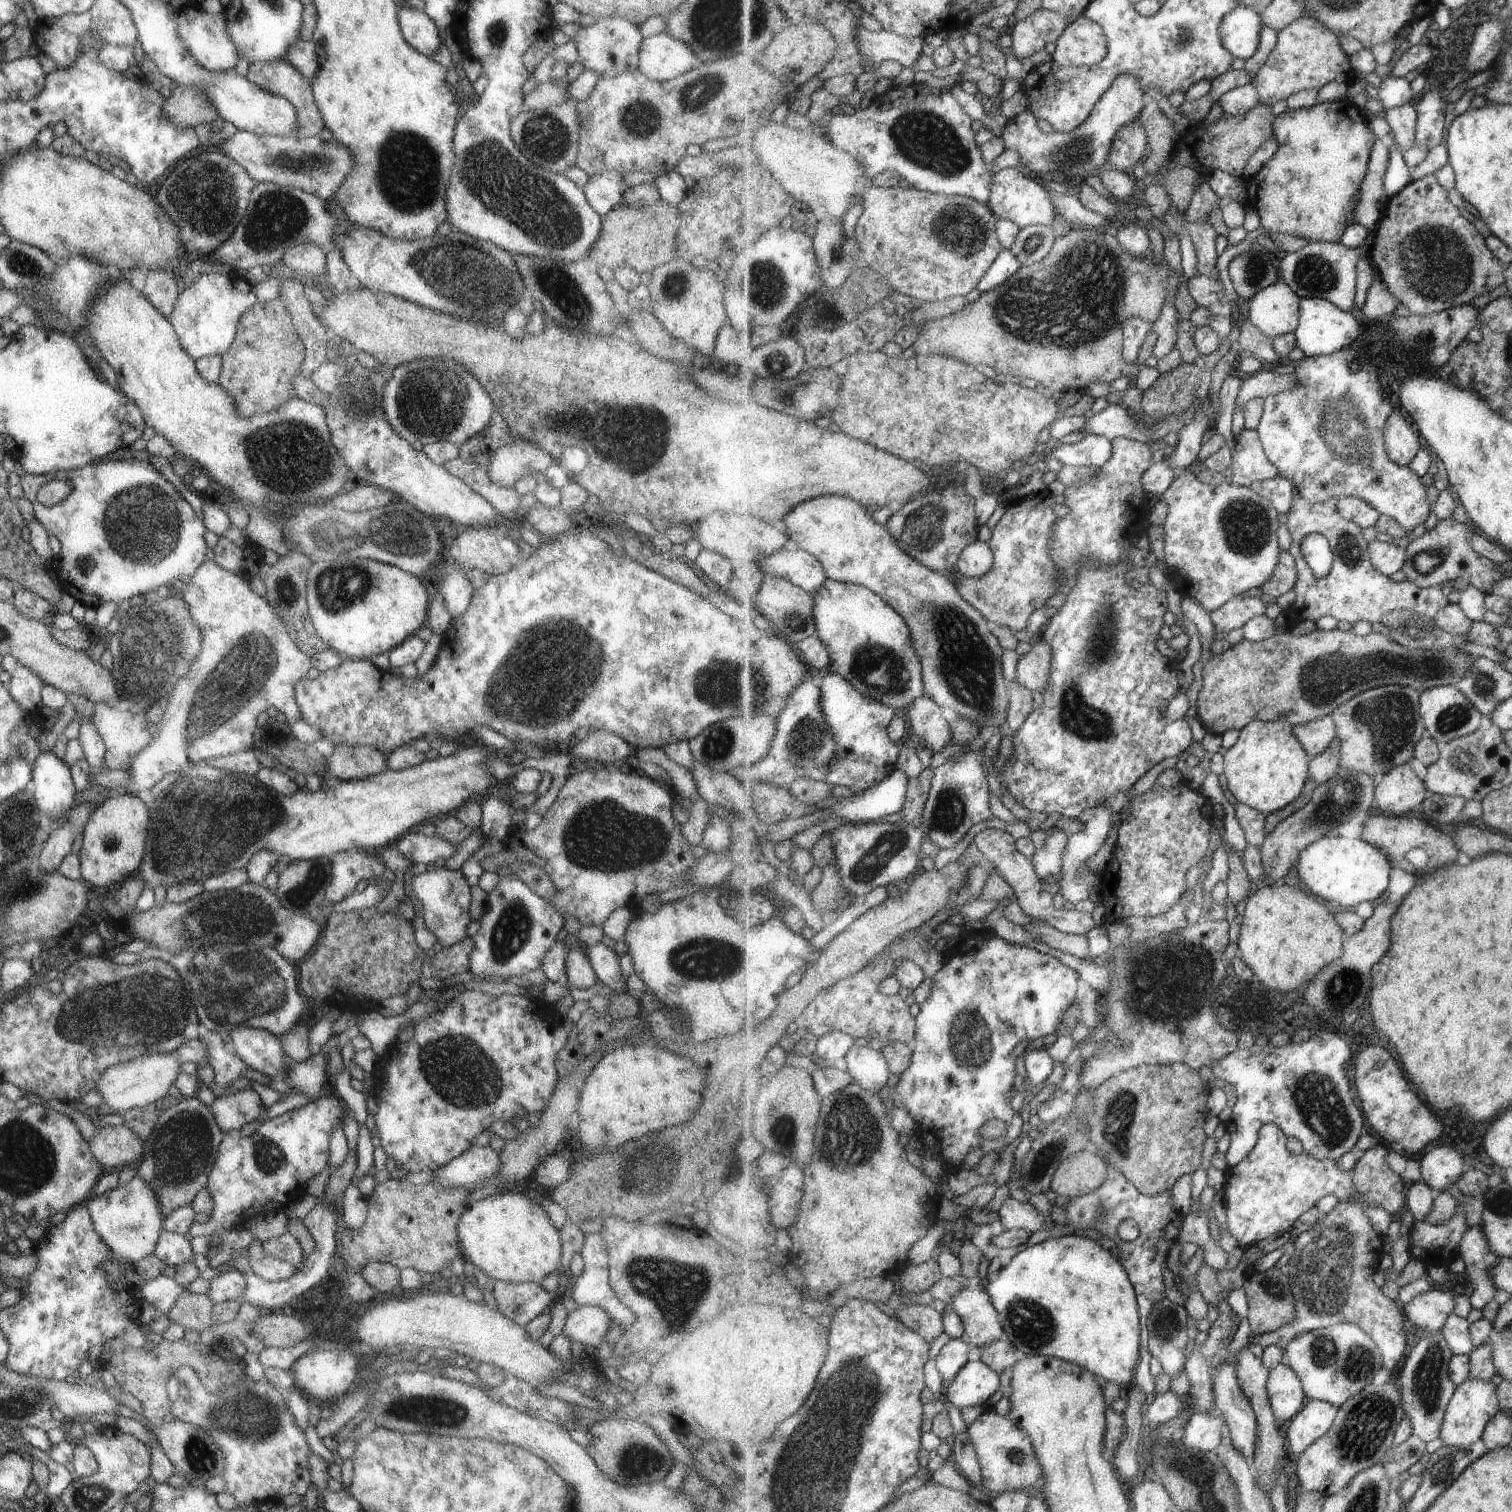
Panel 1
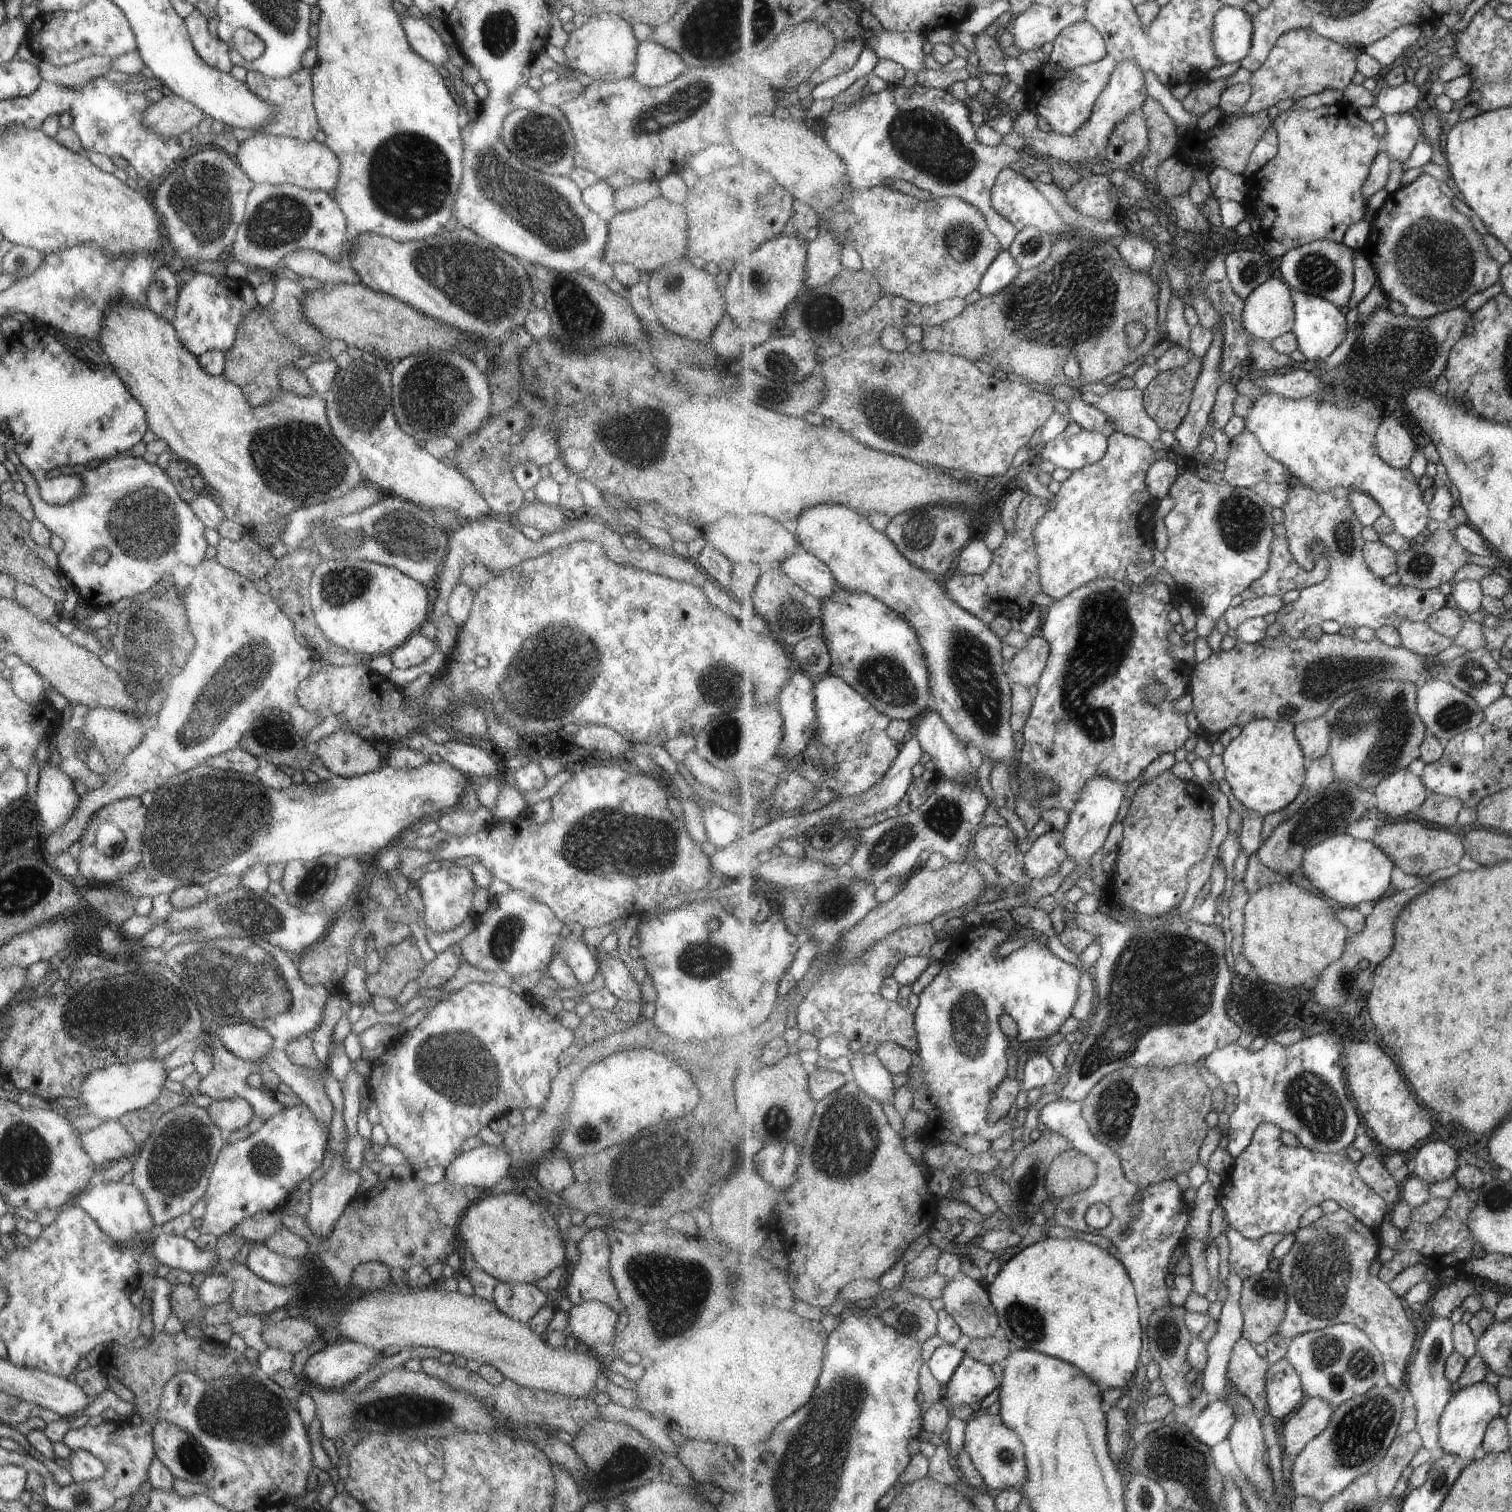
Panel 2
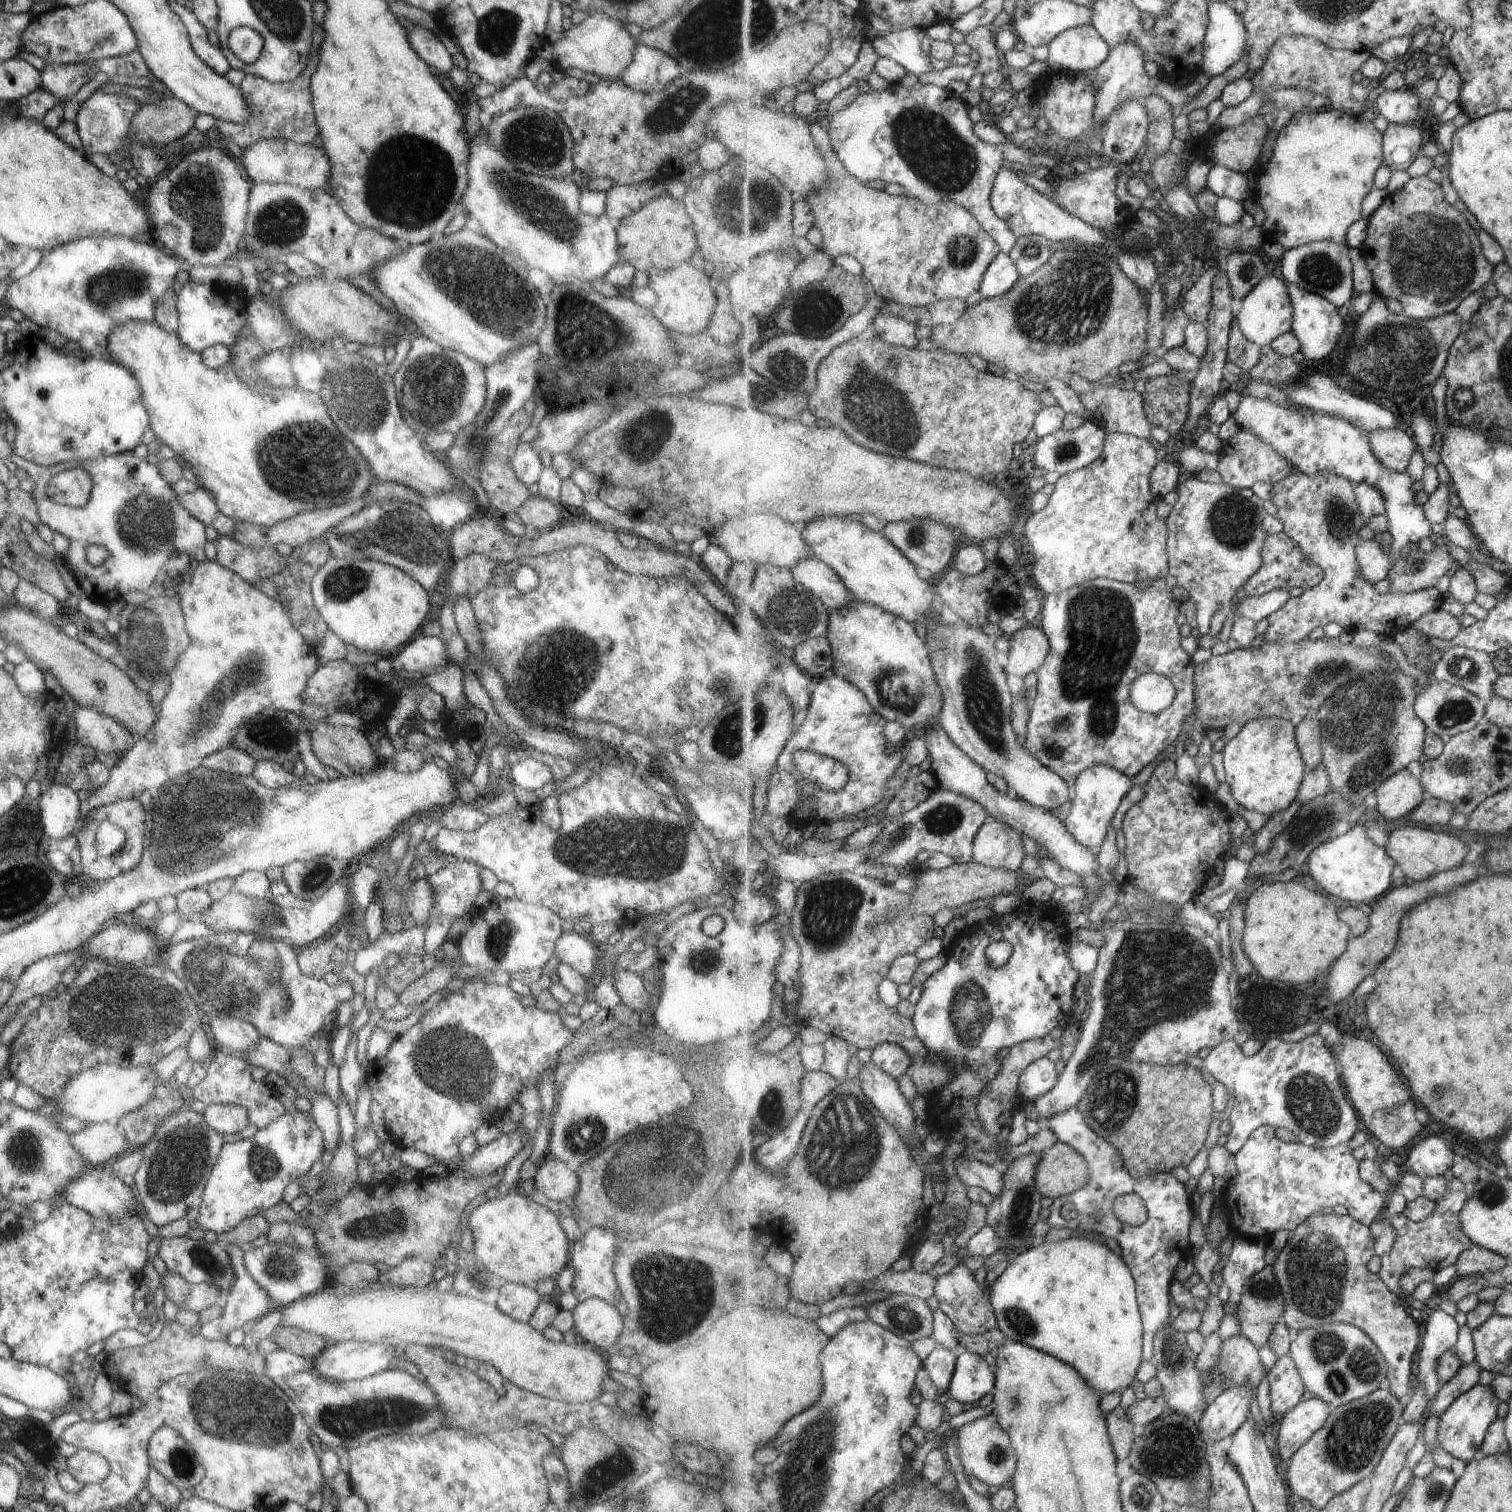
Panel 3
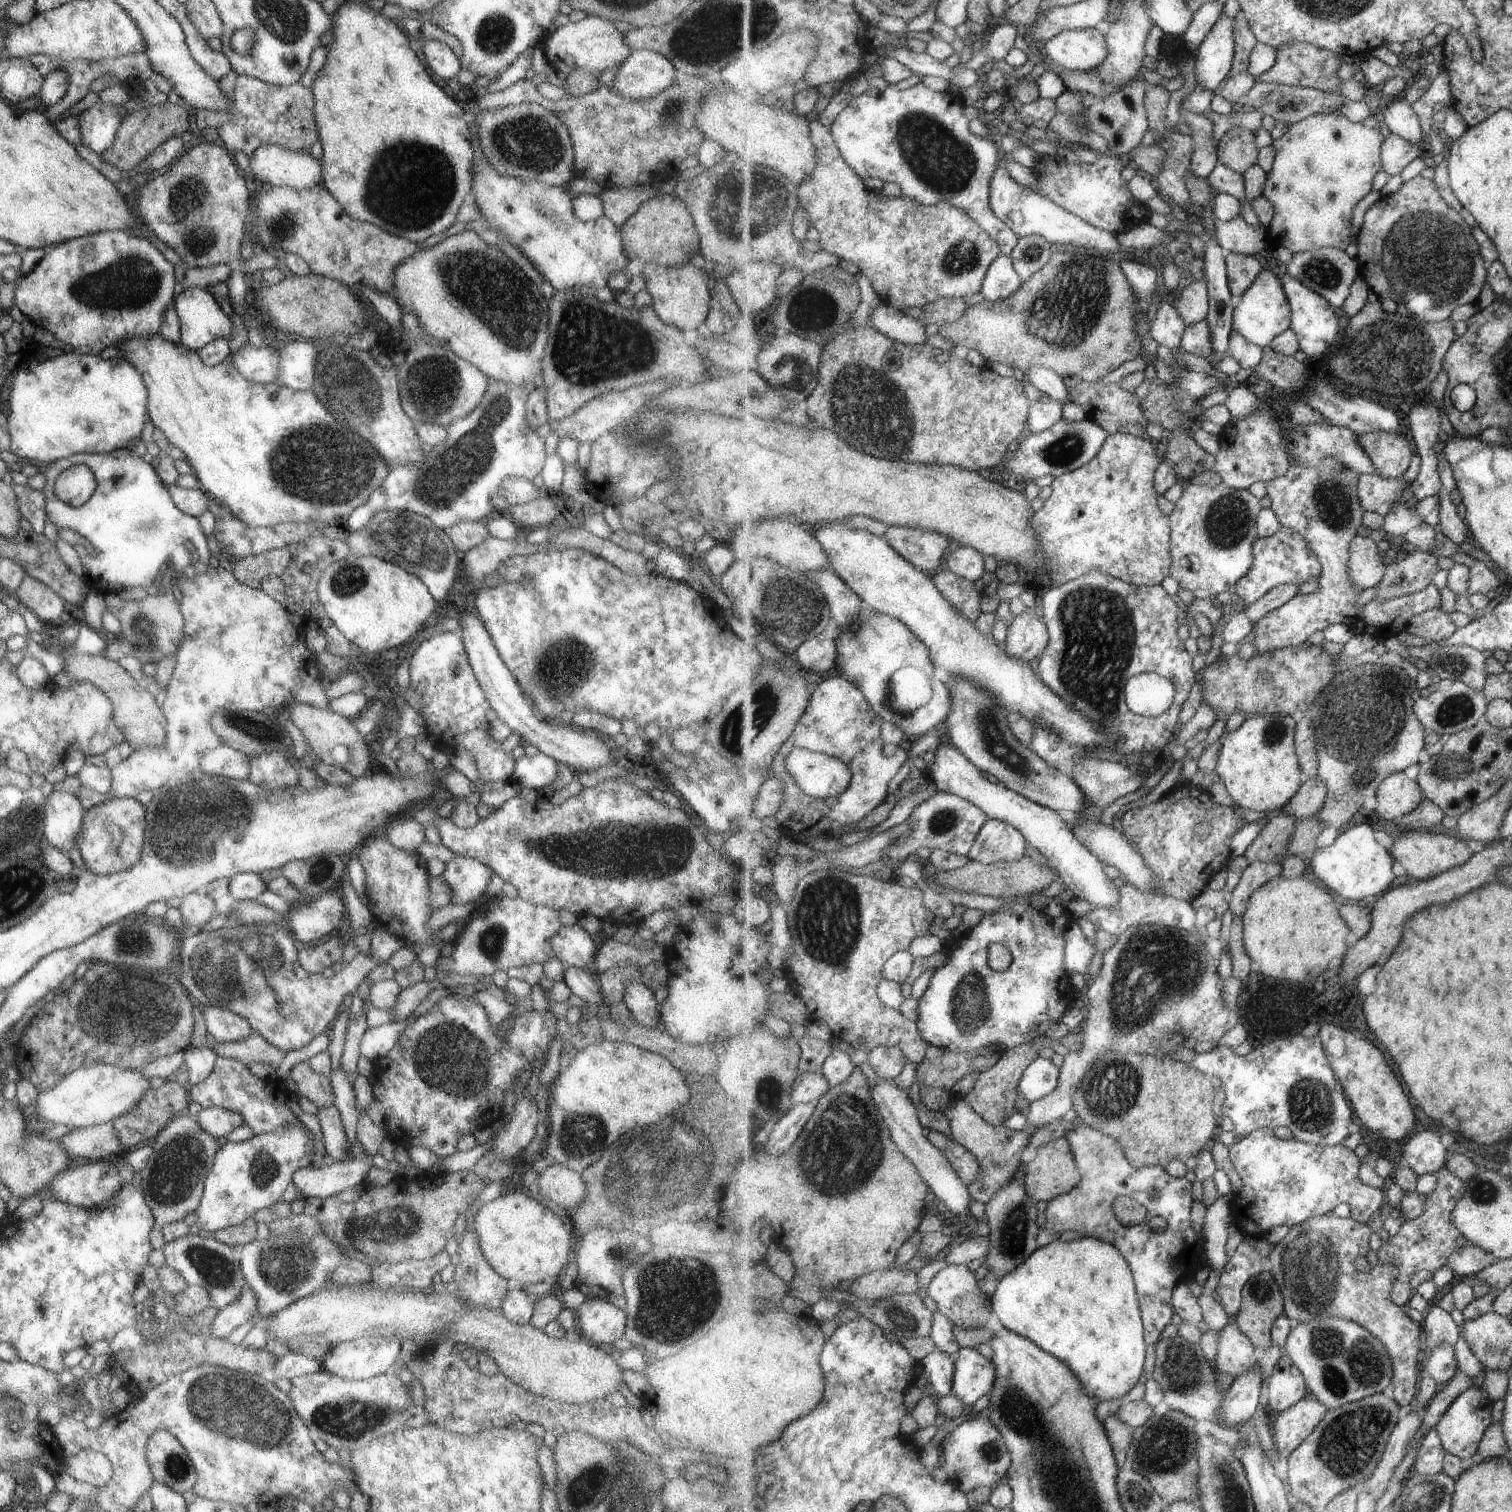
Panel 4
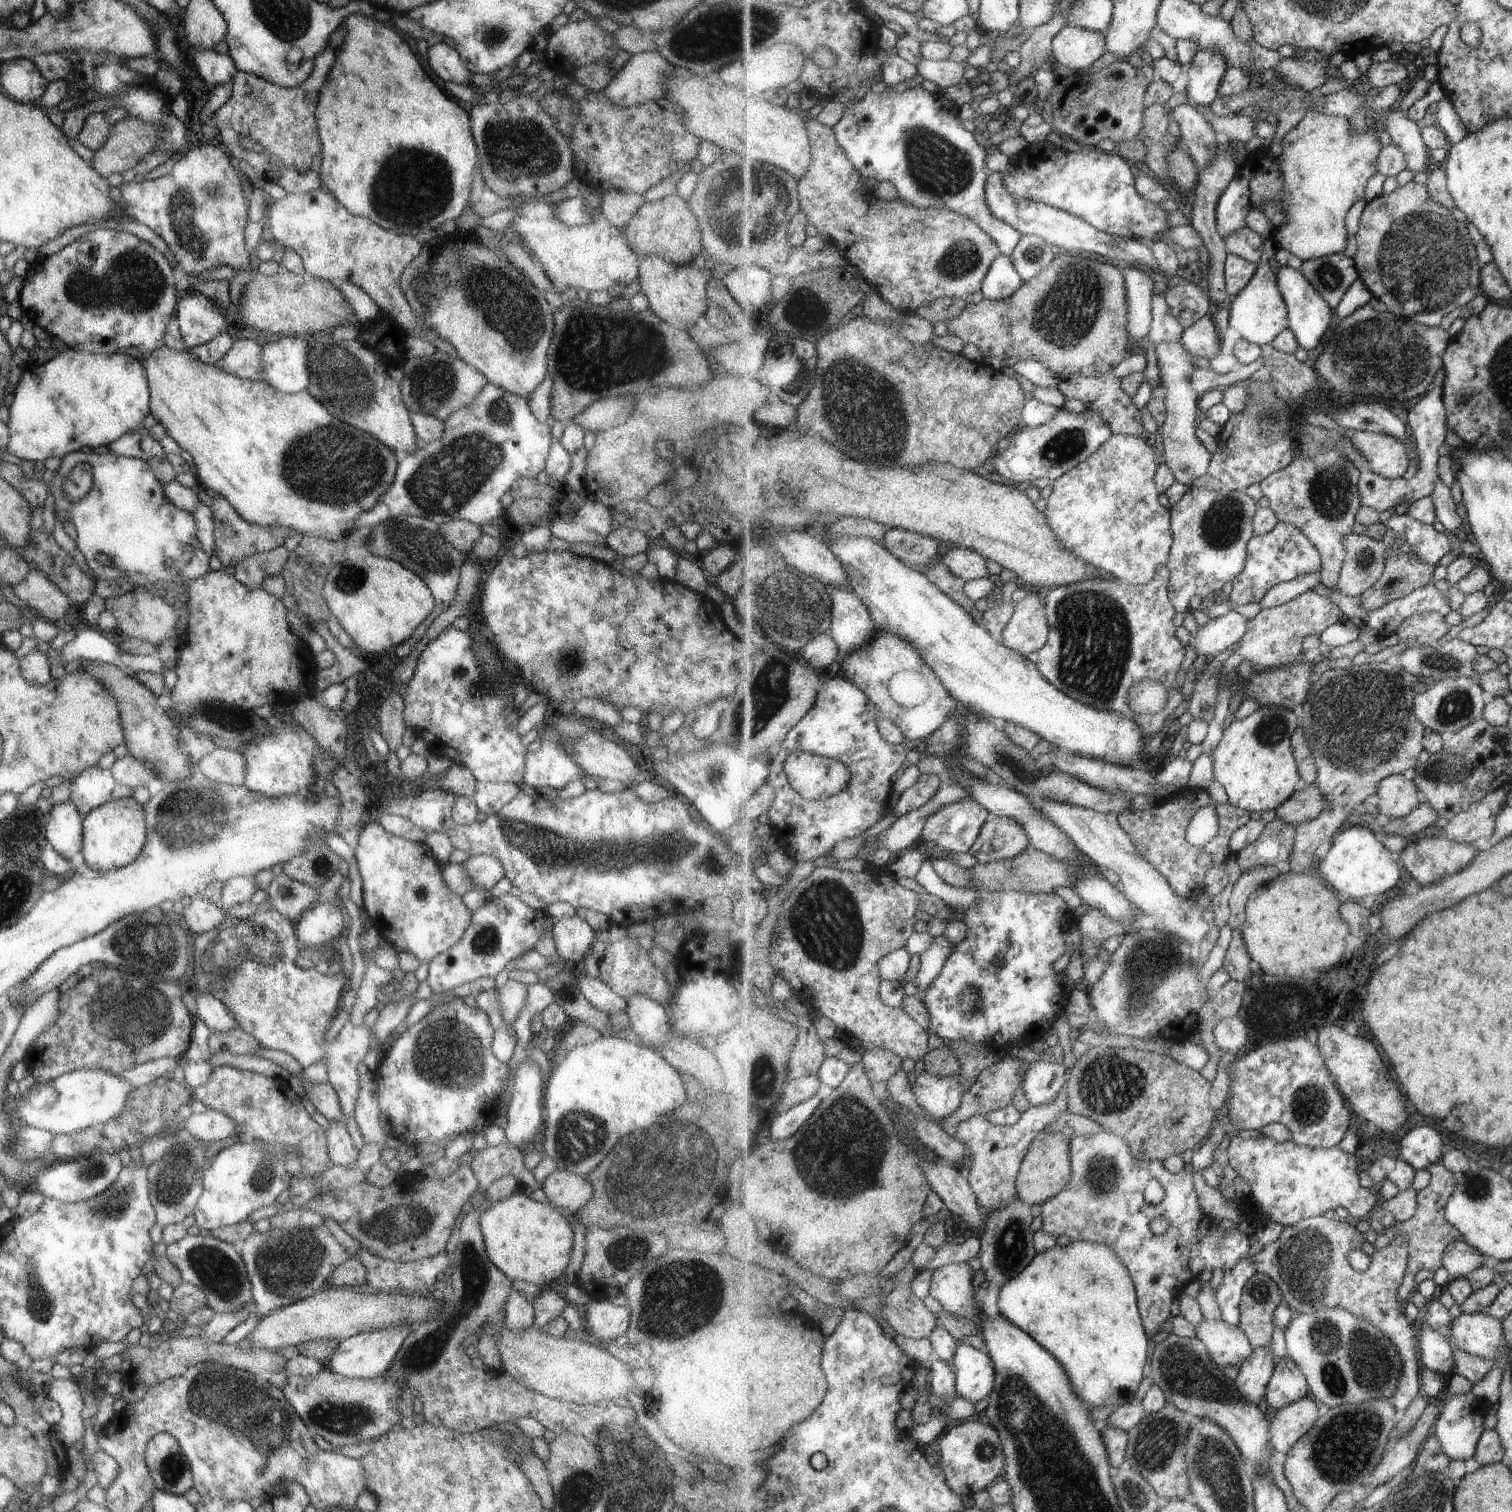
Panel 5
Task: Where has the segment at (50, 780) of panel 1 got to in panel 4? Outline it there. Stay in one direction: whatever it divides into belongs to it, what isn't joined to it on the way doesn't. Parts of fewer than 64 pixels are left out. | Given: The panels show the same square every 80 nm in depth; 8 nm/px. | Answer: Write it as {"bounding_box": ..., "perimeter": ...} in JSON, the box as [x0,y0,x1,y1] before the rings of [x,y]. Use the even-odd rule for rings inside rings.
{"bounding_box":[41,791,86,851],"perimeter":[[[52,791],[45,797],[41,808],[44,812],[42,834],[45,844],[60,851],[75,847],[86,810],[81,807],[77,795]]]}

